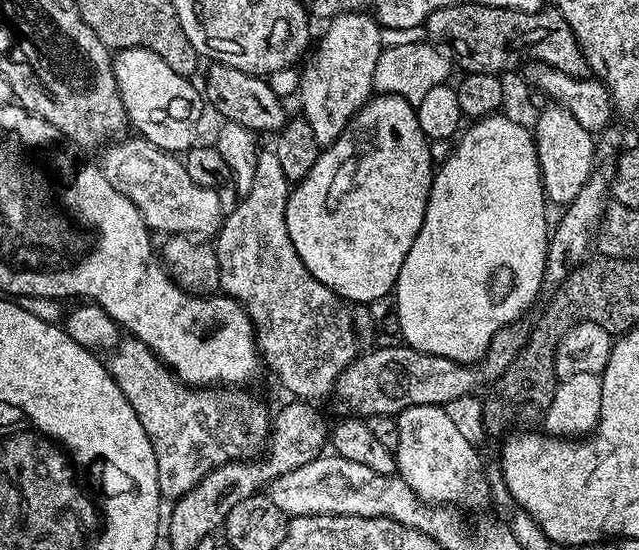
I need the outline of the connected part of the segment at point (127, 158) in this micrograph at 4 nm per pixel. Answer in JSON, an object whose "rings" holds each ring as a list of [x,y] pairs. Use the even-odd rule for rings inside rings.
{"rings":[[[140,135],[129,136],[122,136],[120,139],[106,144],[100,154],[102,157],[101,161],[99,160],[99,168],[107,179],[107,183],[111,183],[111,187],[115,187],[115,191],[127,195],[127,199],[131,199],[131,203],[135,203],[139,215],[143,215],[150,230],[157,232],[158,229],[161,235],[196,235],[201,239],[216,238],[223,220],[219,195],[215,195],[215,191],[195,183],[195,179],[191,179],[191,175],[187,175],[185,162],[180,156],[166,153],[164,149],[155,147]]]}

